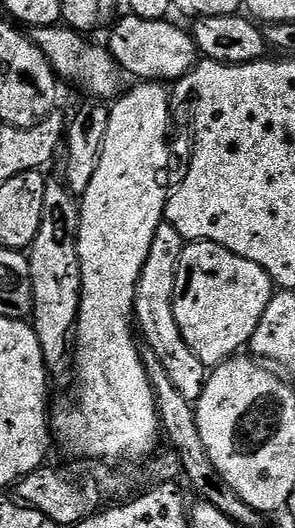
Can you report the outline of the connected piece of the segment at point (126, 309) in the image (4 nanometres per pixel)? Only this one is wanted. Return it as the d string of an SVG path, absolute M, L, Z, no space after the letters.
M140 81L132 86L136 87L129 91L127 88L111 104L100 160L94 169L94 177L90 177L90 185L86 185L86 193L78 199L80 308L74 332L76 400L64 403L56 412L51 412L50 431L80 461L112 461L108 459L130 459L142 455L148 457L157 450L156 438L162 435L156 394L150 385L146 362L140 356L141 344L134 330L134 316L140 274L146 265L146 257L150 257L154 233L158 233L158 225L165 222L164 210L168 204L169 192L164 191L160 184L160 178L168 167L168 91L164 88L167 86L160 81Z

